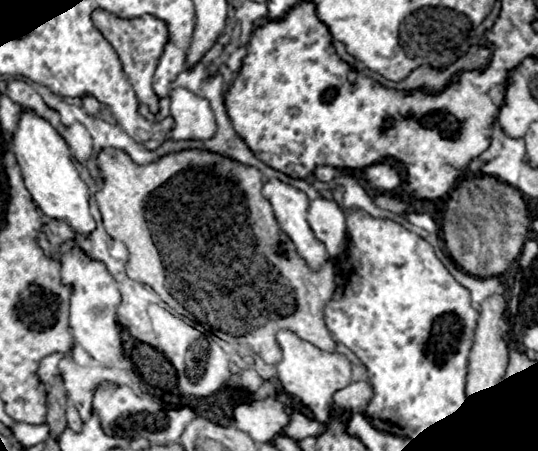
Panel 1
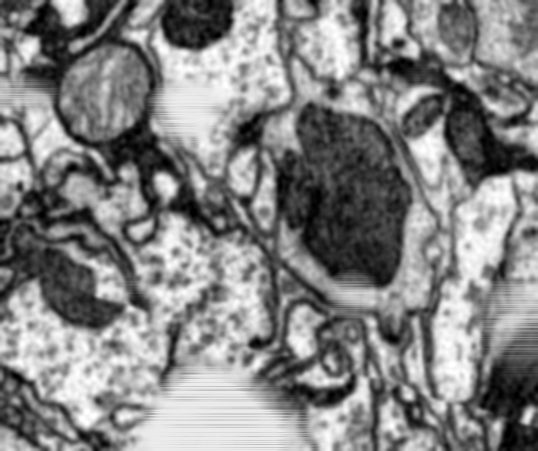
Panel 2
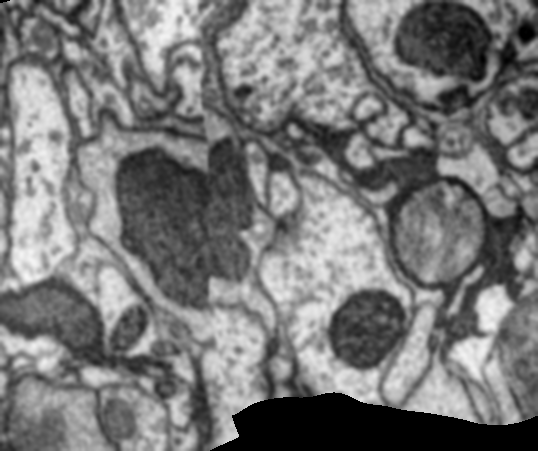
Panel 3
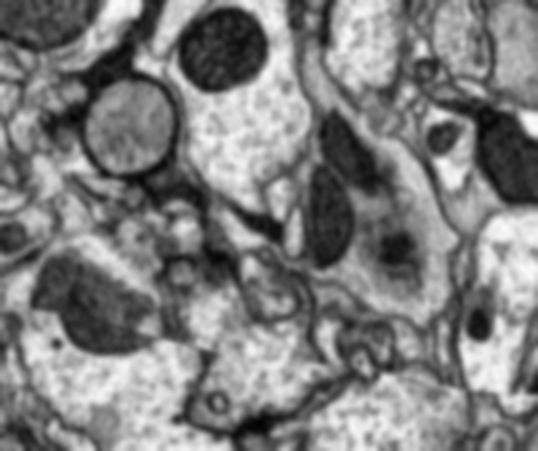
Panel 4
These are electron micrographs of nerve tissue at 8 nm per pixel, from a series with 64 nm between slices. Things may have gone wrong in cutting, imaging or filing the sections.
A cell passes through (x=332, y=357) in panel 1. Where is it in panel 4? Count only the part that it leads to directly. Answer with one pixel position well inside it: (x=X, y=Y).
(x=366, y=23)

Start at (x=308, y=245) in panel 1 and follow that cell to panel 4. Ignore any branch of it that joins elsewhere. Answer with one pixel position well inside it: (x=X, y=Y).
(x=293, y=236)

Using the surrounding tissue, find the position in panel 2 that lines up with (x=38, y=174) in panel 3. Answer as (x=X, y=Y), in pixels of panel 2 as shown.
(x=471, y=286)

